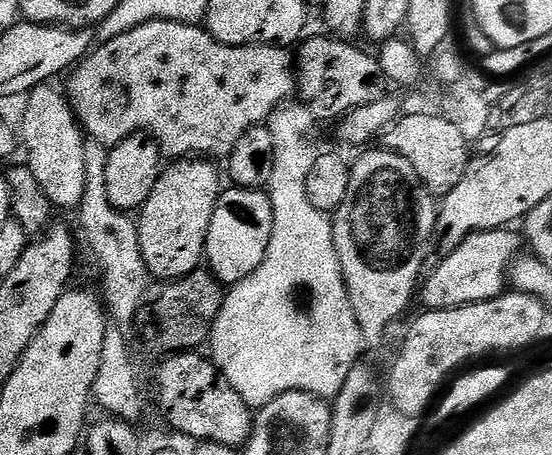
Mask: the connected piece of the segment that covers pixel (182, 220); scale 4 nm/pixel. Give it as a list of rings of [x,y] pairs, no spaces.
[[[205,157],[170,162],[162,170],[159,181],[155,181],[151,197],[139,208],[135,219],[139,249],[143,249],[143,261],[154,280],[181,279],[202,266],[211,213],[215,213],[217,199],[223,190],[223,175],[217,172],[216,166],[216,162]]]

